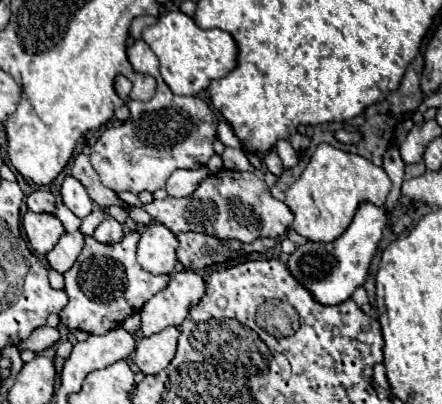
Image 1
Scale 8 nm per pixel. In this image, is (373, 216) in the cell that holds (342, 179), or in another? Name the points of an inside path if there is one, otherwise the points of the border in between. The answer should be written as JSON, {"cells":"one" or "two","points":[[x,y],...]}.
{"cells":"two","points":[[307,240],[324,243],[335,241],[350,226],[358,207],[362,203],[369,201],[380,207],[384,205]]}

